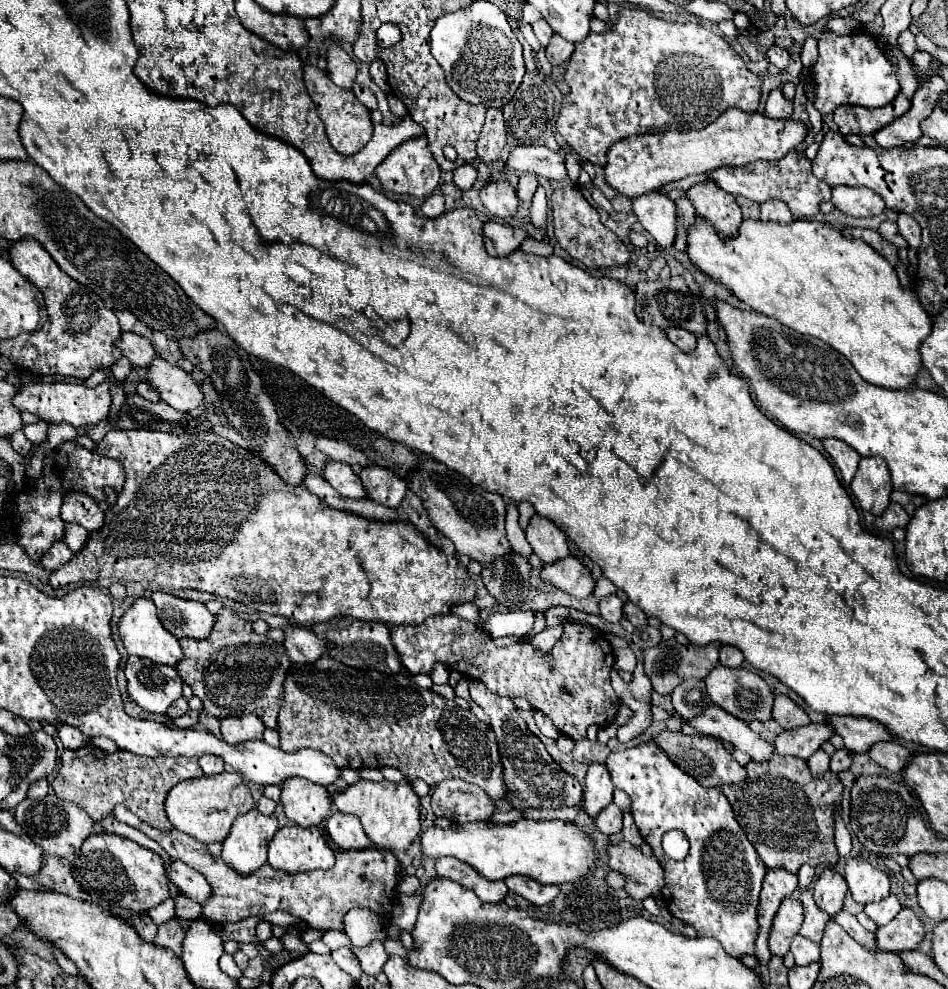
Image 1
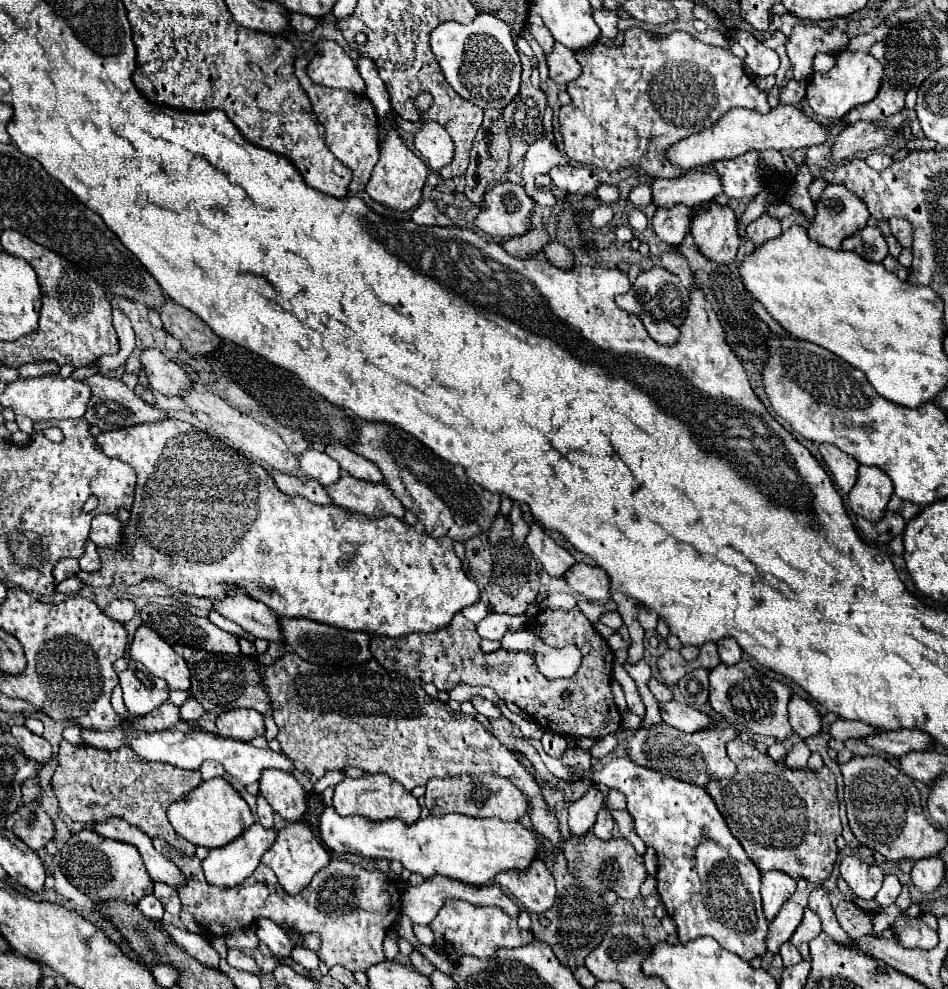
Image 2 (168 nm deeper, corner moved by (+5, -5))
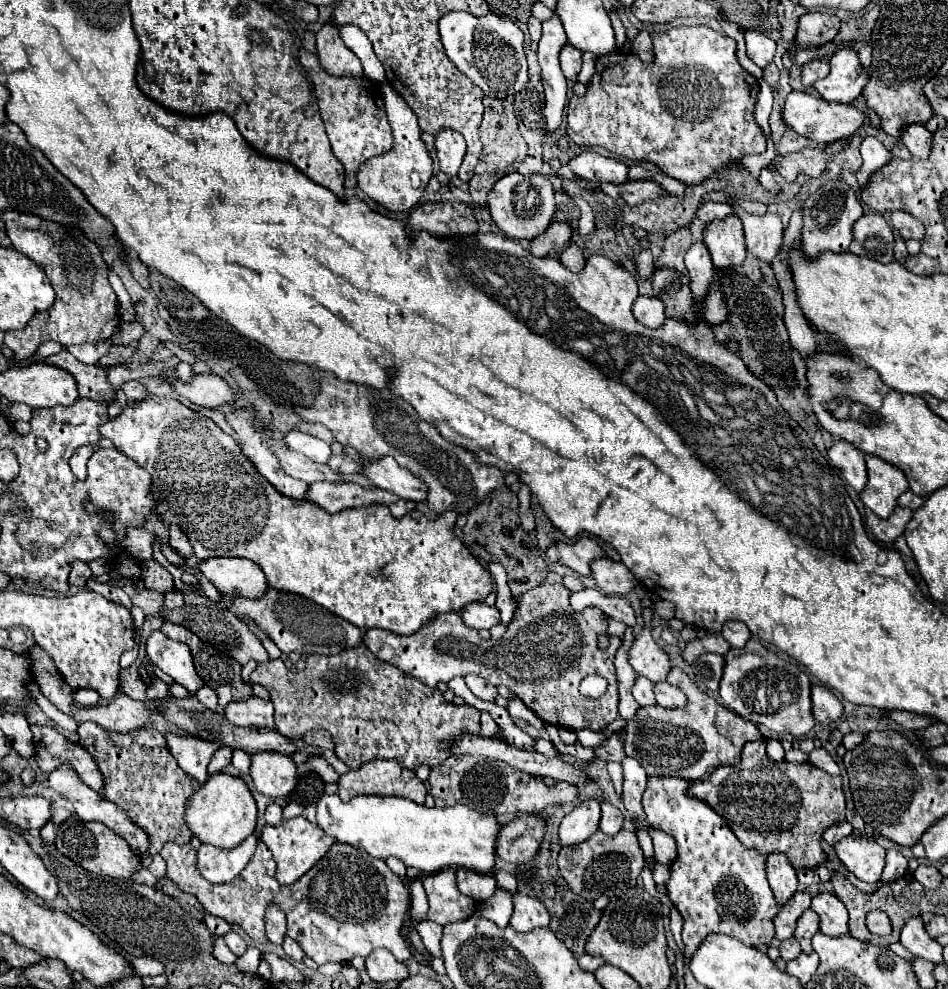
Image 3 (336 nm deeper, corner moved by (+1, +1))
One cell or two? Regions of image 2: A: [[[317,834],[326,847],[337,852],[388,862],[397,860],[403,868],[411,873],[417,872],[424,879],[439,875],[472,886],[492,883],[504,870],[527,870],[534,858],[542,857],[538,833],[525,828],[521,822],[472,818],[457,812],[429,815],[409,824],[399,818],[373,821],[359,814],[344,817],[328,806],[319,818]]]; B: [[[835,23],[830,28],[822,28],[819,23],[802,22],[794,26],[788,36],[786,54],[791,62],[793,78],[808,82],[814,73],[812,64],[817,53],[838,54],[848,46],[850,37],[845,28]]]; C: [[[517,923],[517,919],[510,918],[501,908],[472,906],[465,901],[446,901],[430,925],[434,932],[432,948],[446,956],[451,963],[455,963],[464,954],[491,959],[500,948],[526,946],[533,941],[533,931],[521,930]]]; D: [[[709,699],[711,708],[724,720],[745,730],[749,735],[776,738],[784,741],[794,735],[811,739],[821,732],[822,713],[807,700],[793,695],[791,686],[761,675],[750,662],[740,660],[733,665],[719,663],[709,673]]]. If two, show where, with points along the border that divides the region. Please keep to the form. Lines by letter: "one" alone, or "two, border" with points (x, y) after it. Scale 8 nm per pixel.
A: one
B: one
C: one
D: two, border (792, 694), (787, 705), (788, 722), (796, 734)

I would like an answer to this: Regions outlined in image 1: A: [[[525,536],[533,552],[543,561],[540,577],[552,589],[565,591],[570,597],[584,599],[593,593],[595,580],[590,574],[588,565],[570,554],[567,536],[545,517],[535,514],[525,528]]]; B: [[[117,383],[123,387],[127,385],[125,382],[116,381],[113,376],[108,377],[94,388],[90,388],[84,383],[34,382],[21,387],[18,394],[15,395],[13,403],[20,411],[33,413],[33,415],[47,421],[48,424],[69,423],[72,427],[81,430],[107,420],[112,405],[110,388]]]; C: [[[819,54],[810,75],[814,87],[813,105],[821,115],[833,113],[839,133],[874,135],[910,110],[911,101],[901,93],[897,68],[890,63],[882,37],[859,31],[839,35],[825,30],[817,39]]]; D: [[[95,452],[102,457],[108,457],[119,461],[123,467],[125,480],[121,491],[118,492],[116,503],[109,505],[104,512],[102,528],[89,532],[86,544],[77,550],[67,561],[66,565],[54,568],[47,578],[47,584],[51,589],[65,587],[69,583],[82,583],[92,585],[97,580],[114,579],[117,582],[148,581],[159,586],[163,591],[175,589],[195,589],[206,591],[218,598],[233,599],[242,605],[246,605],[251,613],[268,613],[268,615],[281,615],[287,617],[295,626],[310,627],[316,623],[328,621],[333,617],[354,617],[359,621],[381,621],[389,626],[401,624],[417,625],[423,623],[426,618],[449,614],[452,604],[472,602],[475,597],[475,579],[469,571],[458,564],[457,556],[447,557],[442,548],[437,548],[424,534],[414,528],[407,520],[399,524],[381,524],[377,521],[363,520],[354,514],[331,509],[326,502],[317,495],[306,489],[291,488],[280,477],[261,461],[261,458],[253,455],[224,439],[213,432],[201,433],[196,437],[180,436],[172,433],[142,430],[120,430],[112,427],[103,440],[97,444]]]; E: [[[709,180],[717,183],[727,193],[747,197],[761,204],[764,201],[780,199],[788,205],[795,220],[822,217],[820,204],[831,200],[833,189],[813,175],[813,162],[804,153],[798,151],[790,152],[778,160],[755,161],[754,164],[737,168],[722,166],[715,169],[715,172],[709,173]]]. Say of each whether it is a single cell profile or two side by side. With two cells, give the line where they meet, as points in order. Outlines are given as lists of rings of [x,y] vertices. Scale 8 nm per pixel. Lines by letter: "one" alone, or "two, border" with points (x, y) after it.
A: two, border (569, 554), (552, 562), (544, 563)
B: one
C: two, border (900, 93), (881, 107), (869, 108), (854, 104), (841, 104), (833, 113)
D: one
E: one

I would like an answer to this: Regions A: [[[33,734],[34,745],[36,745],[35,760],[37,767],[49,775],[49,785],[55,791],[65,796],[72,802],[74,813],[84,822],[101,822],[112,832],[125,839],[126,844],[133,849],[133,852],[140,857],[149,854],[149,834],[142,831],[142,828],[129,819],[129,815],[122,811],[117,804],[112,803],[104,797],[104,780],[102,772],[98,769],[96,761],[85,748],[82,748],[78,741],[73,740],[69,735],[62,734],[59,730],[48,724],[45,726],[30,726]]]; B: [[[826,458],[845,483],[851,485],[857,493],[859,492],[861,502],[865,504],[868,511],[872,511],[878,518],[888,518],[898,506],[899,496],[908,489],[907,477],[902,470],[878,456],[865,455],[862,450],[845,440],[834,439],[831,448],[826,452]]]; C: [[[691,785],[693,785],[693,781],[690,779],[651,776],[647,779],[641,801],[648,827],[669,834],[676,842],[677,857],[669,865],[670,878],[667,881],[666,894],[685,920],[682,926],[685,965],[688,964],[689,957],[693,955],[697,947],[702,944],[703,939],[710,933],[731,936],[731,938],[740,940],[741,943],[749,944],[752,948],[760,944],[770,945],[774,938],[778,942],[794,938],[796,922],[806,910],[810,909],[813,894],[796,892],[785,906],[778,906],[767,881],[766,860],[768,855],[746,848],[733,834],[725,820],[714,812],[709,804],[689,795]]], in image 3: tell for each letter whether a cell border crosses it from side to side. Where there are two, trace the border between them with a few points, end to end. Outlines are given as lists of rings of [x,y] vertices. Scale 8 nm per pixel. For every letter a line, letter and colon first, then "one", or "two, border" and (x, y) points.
A: two, border (48, 774), (62, 764), (66, 764), (89, 787), (103, 795)
B: two, border (866, 455), (864, 461), (867, 479), (859, 493)
C: two, border (779, 906), (773, 918), (776, 937)

